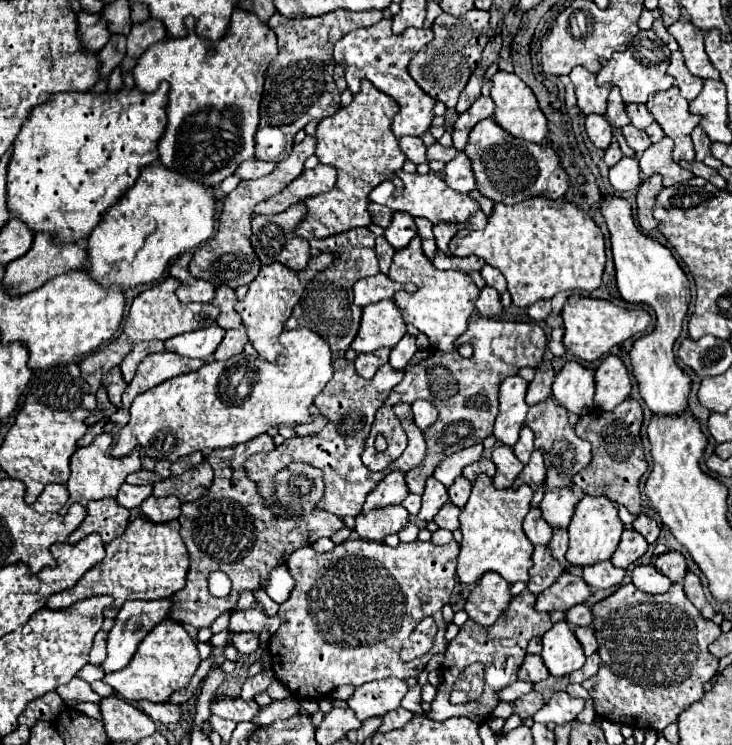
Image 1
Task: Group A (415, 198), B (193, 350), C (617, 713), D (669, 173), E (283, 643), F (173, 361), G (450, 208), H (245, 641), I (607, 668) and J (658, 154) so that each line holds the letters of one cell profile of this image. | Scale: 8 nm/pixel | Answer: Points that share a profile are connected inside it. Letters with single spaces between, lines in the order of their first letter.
A G
B
C I
D J
E
F
H

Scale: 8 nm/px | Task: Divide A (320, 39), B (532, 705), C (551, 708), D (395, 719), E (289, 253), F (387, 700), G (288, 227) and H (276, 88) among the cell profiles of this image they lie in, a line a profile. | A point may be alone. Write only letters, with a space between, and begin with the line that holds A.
A H
B
C
D
E G
F

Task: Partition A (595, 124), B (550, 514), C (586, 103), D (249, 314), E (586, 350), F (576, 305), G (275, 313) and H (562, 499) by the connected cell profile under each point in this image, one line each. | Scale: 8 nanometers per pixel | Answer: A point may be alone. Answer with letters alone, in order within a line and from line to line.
A
B H
C
D G
E F

